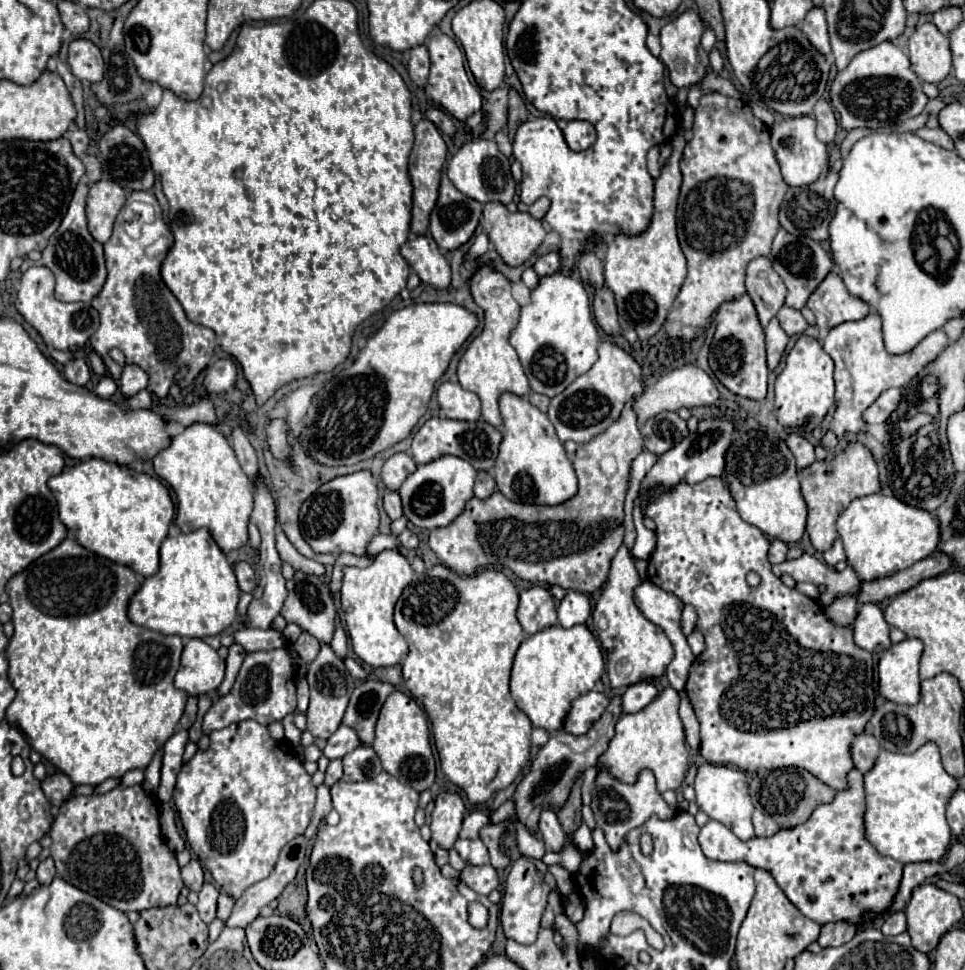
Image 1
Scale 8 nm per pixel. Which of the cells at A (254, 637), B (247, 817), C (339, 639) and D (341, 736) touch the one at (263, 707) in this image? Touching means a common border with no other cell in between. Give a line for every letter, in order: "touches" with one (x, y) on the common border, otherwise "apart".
A: touches (266, 650)
B: touches (238, 722)
C: apart
D: apart

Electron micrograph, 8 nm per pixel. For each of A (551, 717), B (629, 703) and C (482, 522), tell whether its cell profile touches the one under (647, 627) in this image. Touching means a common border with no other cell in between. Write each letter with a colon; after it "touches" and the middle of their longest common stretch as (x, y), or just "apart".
A: touches (596, 637)
B: touches (638, 681)
C: touches (609, 566)

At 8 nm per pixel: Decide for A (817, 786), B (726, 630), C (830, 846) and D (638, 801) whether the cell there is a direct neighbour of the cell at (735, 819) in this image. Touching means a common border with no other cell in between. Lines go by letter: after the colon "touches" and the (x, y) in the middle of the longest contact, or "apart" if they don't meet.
A: touches (750, 794)
B: touches (726, 764)
C: touches (731, 830)
D: apart

